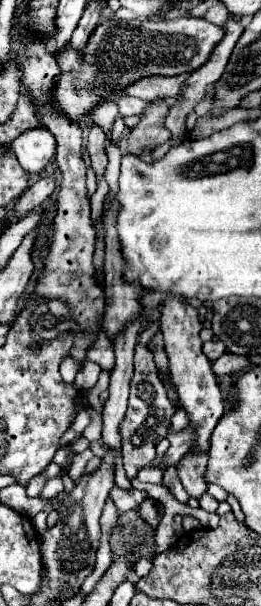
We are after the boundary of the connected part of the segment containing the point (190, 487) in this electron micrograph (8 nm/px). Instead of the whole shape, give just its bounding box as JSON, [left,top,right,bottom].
[176,453,208,497]

